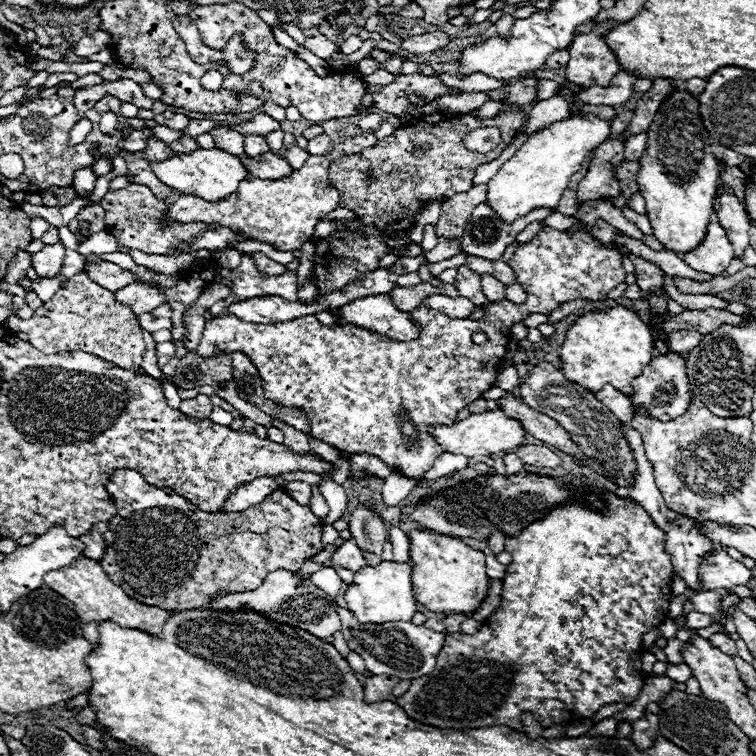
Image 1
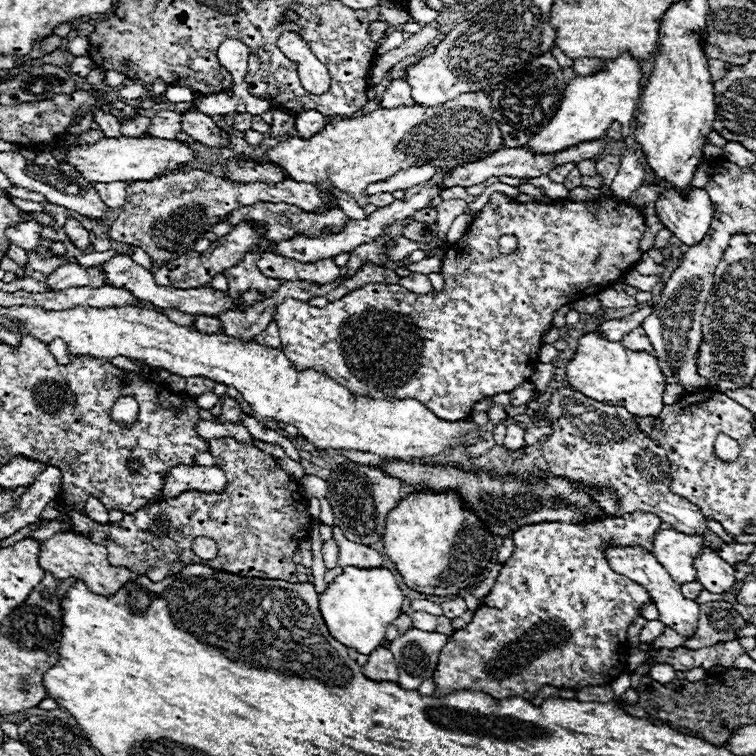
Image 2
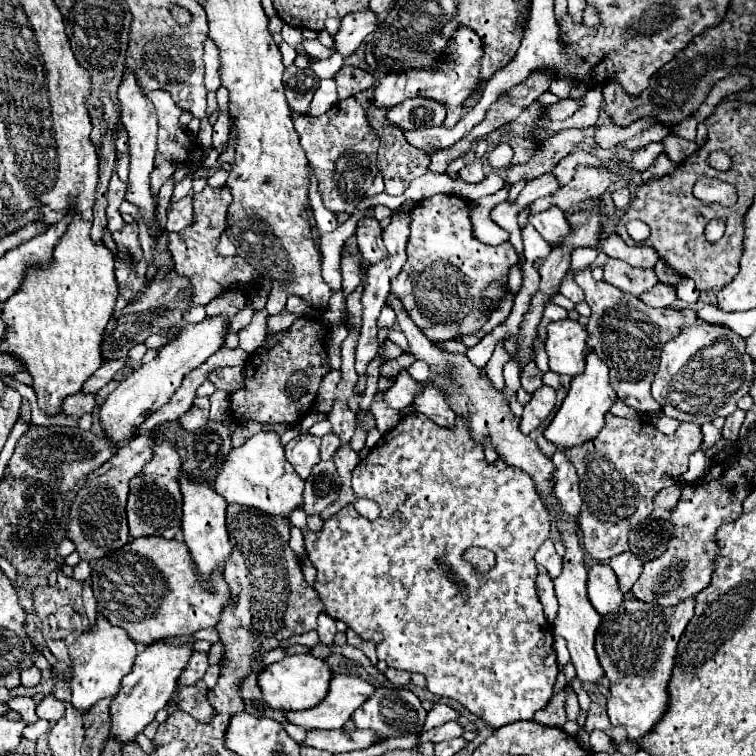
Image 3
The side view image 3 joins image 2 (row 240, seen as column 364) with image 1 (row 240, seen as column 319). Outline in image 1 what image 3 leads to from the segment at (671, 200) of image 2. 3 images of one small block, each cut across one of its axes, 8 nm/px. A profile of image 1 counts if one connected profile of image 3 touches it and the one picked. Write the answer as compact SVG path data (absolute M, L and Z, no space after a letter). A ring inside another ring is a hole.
M716 216L708 224L704 242L696 250L682 256L682 260L690 268L710 274L710 276L720 276L730 266L732 258L734 258L732 244L730 244L726 230L720 226Z

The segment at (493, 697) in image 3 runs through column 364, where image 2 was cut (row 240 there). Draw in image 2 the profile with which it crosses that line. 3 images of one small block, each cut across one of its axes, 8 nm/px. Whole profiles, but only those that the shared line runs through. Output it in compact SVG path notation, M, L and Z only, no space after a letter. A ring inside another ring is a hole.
M494 192L488 200L488 210L480 210L478 218L472 220L472 224L466 228L466 232L462 234L462 238L458 242L454 242L442 256L442 278L444 278L444 290L432 290L430 294L416 294L412 290L406 290L400 284L364 284L352 292L348 292L346 296L342 296L336 302L330 302L324 308L318 306L310 306L308 302L296 300L296 298L288 298L284 304L278 306L274 320L278 322L280 328L280 340L282 340L282 348L286 358L290 362L294 362L294 366L306 368L306 366L314 366L316 370L320 370L322 374L328 374L330 378L336 378L336 382L348 386L352 392L356 394L366 394L370 398L416 398L420 402L424 402L424 406L428 406L428 410L432 410L438 418L444 418L448 422L460 422L466 420L472 414L472 408L476 402L480 402L482 398L490 398L502 392L510 392L516 386L524 384L530 380L536 364L538 364L538 354L542 348L542 336L552 328L552 320L554 314L560 306L576 302L580 298L586 296L594 296L598 292L602 292L604 288L610 288L612 284L616 284L622 276L626 276L626 272L630 272L642 258L642 250L640 250L640 238L646 232L646 216L638 206L628 204L626 200L618 200L614 196L602 196L600 200L594 202L572 202L568 198L562 200L554 200L552 204L542 204L542 202L528 202L528 204L518 204L508 200L508 196L504 196L502 192ZM500 204L500 210L494 210L494 206ZM504 234L514 234L518 238L518 250L514 254L500 254L498 250L498 238Z

